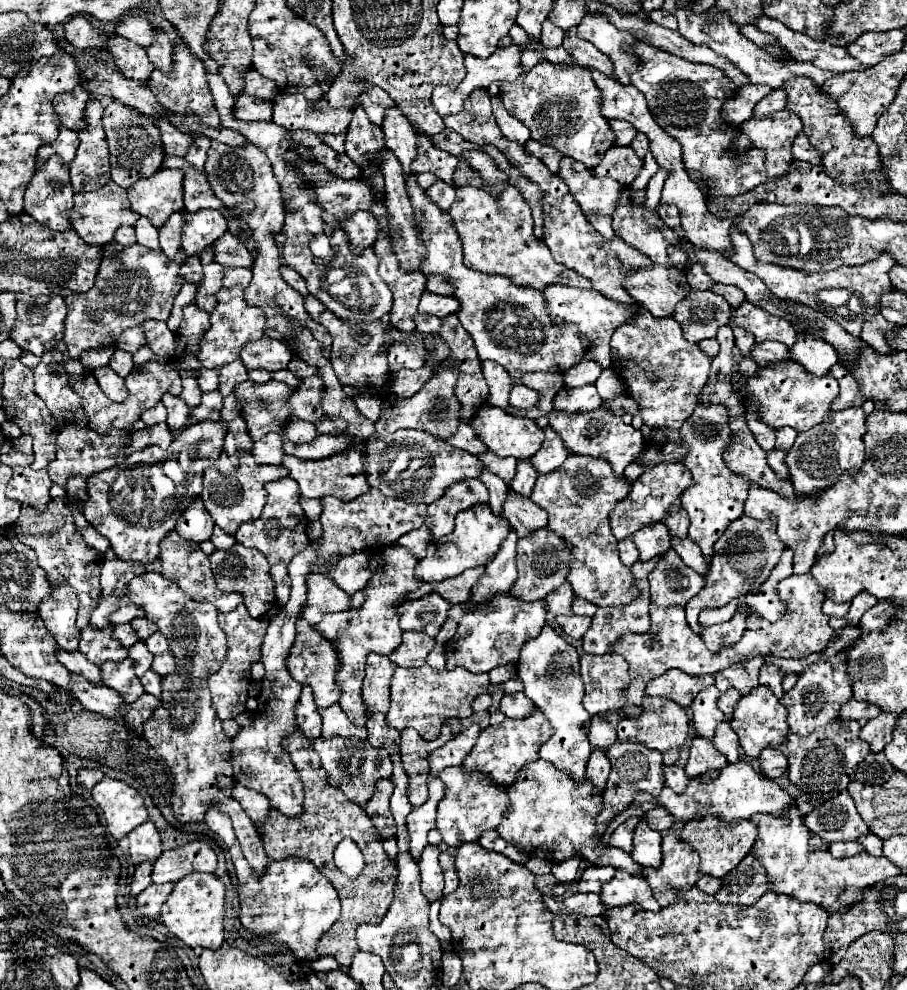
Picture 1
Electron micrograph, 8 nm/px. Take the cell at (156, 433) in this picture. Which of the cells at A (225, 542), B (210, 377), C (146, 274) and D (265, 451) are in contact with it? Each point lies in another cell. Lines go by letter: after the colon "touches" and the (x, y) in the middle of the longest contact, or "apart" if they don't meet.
A: apart
B: apart
C: apart
D: apart

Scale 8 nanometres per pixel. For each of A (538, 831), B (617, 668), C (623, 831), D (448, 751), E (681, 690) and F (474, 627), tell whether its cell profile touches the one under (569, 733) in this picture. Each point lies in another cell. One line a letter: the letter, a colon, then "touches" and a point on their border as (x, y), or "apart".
A: touches (562, 771)
B: touches (583, 688)
C: apart
D: apart
E: apart
F: touches (528, 641)

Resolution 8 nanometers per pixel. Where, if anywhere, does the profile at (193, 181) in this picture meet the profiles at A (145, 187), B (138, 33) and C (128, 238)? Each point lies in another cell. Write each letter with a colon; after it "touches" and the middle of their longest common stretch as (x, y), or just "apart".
A: touches (182, 182)
B: apart
C: apart

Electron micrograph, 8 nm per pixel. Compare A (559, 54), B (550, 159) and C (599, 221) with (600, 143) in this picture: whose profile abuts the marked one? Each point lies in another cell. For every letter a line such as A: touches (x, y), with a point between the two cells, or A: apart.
A: touches (556, 63)
B: touches (548, 145)
C: apart

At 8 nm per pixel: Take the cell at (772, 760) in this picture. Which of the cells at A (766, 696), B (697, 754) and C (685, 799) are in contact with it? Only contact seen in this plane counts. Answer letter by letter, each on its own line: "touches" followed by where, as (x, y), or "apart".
A: touches (765, 748)
B: apart
C: touches (763, 774)

